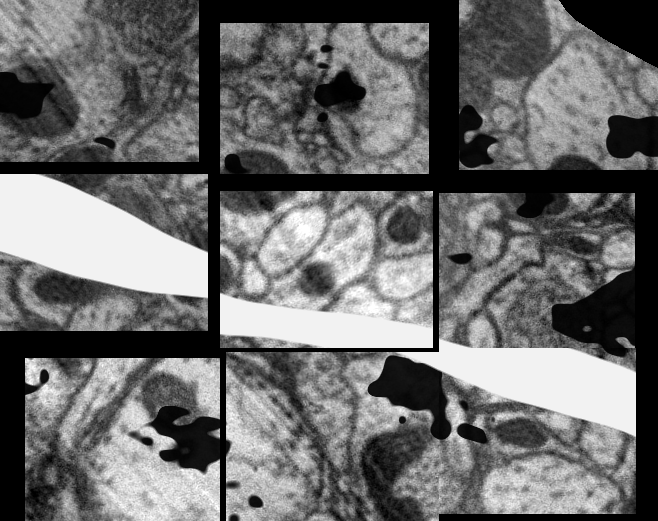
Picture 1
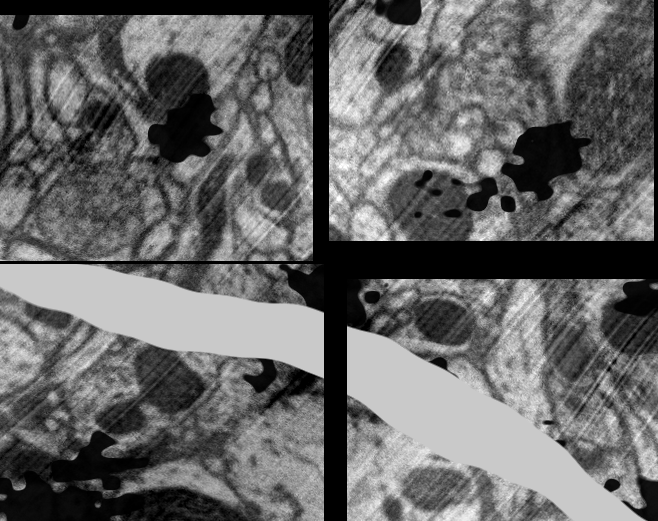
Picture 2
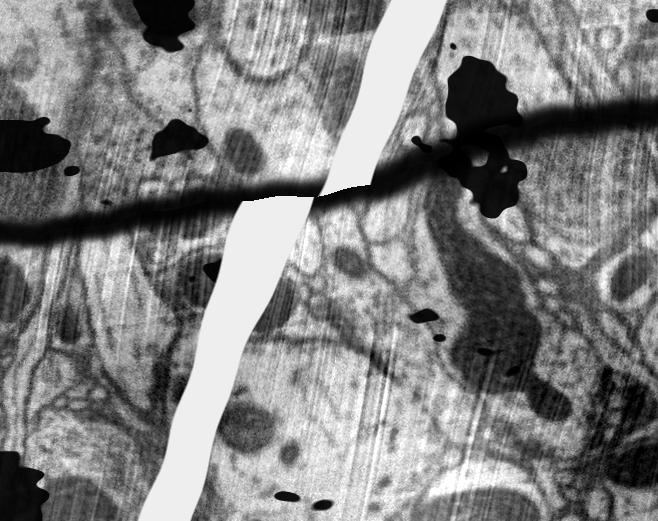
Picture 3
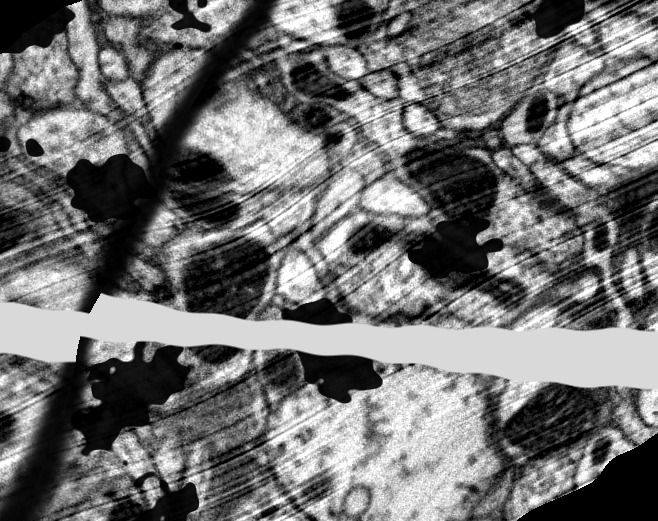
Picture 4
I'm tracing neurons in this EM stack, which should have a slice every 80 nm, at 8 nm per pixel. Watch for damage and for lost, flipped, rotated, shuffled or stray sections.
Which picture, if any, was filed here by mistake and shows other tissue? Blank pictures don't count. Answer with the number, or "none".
none

